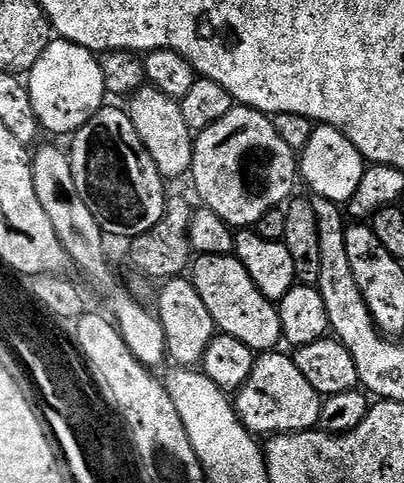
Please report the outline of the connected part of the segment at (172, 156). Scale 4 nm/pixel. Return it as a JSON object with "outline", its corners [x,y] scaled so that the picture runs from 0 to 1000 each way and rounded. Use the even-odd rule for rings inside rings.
{"outline":[[[364,174],[314,203],[312,232],[322,255],[332,255],[332,271],[342,271],[342,288],[351,288],[361,313],[371,313],[371,329],[381,329],[403,366],[426,371],[453,358],[458,364],[473,352],[480,277],[470,263],[460,263],[460,244],[450,240],[441,209]]]}

